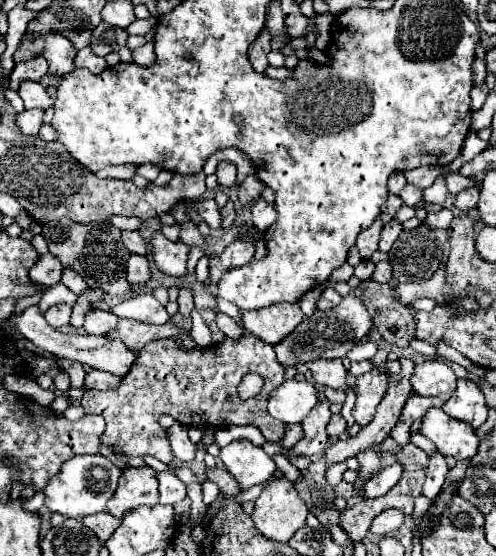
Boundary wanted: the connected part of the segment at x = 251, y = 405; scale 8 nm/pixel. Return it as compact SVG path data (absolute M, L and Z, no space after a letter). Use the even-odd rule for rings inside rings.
M247 334L239 340L231 340L231 338L223 338L223 342L209 346L209 348L191 348L189 352L185 352L185 348L179 348L172 339L161 339L152 341L147 344L135 358L133 368L129 370L129 374L123 378L119 388L113 390L87 390L81 398L81 406L85 408L87 414L101 414L107 422L107 428L101 436L101 442L105 446L113 444L119 446L121 452L125 452L127 456L143 456L143 454L151 454L161 462L171 462L173 460L173 452L169 446L169 440L165 438L165 428L161 428L157 424L157 418L161 414L169 414L173 416L177 422L185 424L185 426L225 426L225 424L253 424L261 430L261 434L265 436L265 440L269 442L279 442L285 434L285 424L275 420L273 416L269 416L267 412L267 400L269 400L269 392L273 392L273 388L281 386L285 382L285 368L277 362L273 346L265 344L263 340ZM249 372L255 372L259 376L263 376L265 386L263 392L257 394L251 400L241 400L237 394L237 386L241 382L241 378Z

